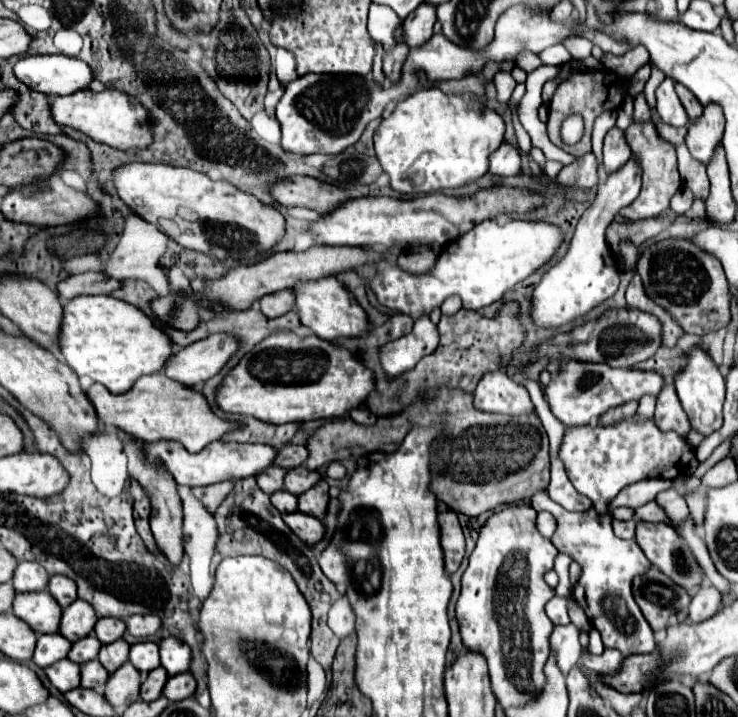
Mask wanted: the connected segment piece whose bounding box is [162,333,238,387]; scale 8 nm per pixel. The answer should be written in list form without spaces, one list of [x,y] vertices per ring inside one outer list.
[[[226,333],[210,335],[176,351],[162,371],[186,387],[196,387],[214,377],[234,355],[234,349],[238,349],[234,337]]]

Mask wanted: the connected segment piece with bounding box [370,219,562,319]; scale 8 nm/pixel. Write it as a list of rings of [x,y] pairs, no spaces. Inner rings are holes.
[[[486,219],[466,235],[446,245],[426,275],[412,275],[396,261],[386,261],[386,265],[380,267],[370,281],[370,289],[382,307],[410,315],[412,319],[430,315],[432,309],[440,307],[450,295],[458,295],[466,309],[478,311],[500,301],[516,283],[532,275],[554,255],[560,241],[560,229],[550,223],[510,219],[504,225],[498,225],[492,219]]]

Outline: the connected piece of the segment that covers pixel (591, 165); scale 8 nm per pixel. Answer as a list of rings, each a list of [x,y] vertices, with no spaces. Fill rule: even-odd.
[[[588,153],[586,157],[578,157],[572,165],[564,167],[556,181],[562,183],[562,185],[568,185],[568,187],[578,187],[578,189],[584,189],[584,191],[590,191],[596,183],[598,183],[598,177],[596,177],[596,159],[592,153]]]

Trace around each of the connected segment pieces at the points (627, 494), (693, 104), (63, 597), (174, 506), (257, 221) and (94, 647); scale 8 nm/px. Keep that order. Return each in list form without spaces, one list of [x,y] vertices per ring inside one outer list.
[[[640,481],[640,483],[628,485],[626,489],[622,489],[622,493],[618,493],[618,497],[614,497],[608,503],[608,507],[610,507],[610,511],[616,507],[634,509],[634,507],[646,503],[648,499],[654,499],[656,493],[670,489],[670,487],[672,487],[672,481]]]
[[[676,83],[676,93],[678,93],[680,103],[684,105],[688,117],[690,117],[690,123],[694,123],[694,121],[702,115],[702,105],[700,105],[700,101],[698,101],[684,85],[678,85],[678,83]]]
[[[62,575],[50,577],[50,581],[48,581],[48,593],[58,601],[60,607],[66,607],[66,605],[70,605],[72,601],[78,599],[78,595],[76,595],[76,583],[70,581],[68,577],[62,577]]]
[[[122,437],[122,441],[126,443],[126,455],[128,455],[128,471],[134,479],[140,481],[142,487],[152,491],[152,515],[150,515],[150,527],[156,539],[156,545],[160,549],[160,553],[174,565],[178,567],[182,557],[184,557],[184,537],[182,537],[182,501],[180,495],[176,491],[174,481],[170,481],[170,477],[166,477],[166,473],[158,473],[158,469],[150,469],[150,465],[146,465],[146,461],[142,461],[142,445],[130,441],[130,437]]]
[[[128,163],[114,169],[112,181],[118,197],[144,221],[152,223],[182,247],[218,259],[254,259],[284,235],[284,217],[276,209],[262,205],[254,195],[238,191],[228,181],[212,181],[204,173],[186,167]]]
[[[88,635],[88,637],[78,639],[76,643],[72,643],[72,649],[68,653],[68,659],[74,661],[74,663],[78,663],[78,665],[82,665],[84,661],[96,659],[100,647],[102,647],[102,643],[94,635]]]

